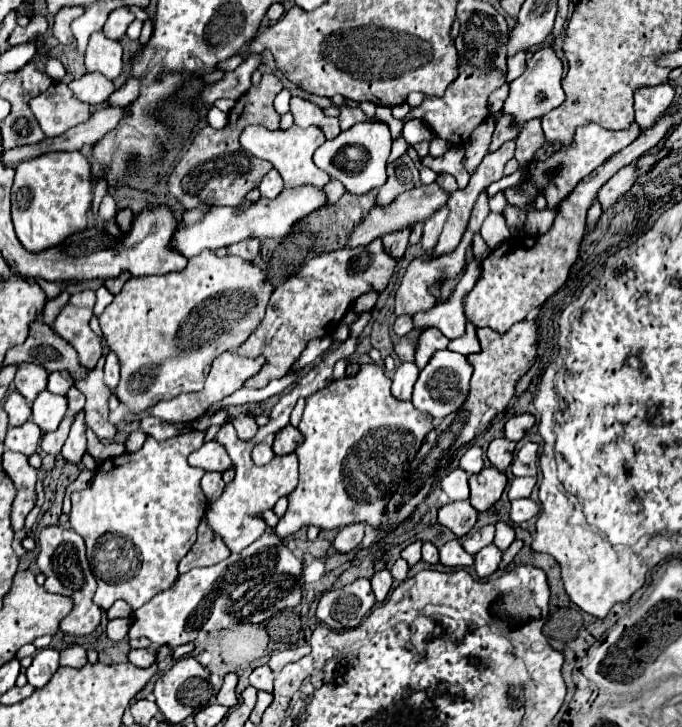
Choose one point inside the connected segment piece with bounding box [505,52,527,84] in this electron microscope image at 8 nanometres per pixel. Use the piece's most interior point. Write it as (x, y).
(516, 67)

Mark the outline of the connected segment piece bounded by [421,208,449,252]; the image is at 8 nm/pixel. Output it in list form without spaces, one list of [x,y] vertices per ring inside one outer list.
[[[441,208],[437,210],[433,216],[429,216],[425,220],[425,226],[423,226],[423,236],[421,236],[421,244],[423,248],[429,252],[429,248],[433,248],[433,244],[437,244],[437,236],[441,234],[441,228],[445,226],[445,216],[449,214],[447,208]]]

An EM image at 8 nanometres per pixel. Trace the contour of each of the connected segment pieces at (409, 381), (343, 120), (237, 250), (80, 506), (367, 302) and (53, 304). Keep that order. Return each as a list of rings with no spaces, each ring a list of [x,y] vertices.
[[[401,364],[393,376],[391,394],[397,400],[411,400],[411,392],[417,376],[419,376],[419,370],[415,364]]]
[[[343,108],[339,114],[339,124],[343,130],[349,130],[357,122],[381,122],[377,118],[367,118],[361,108]]]
[[[247,238],[247,240],[241,240],[237,244],[231,244],[231,246],[219,248],[216,250],[216,255],[223,257],[226,255],[241,256],[243,260],[253,260],[259,252],[259,240],[257,238]]]
[[[187,432],[163,442],[147,436],[147,442],[141,450],[107,458],[95,470],[91,484],[81,492],[71,494],[69,524],[85,540],[87,558],[97,578],[93,602],[99,608],[107,610],[115,600],[125,600],[133,610],[137,610],[149,598],[169,590],[177,582],[177,564],[193,546],[193,540],[197,538],[197,526],[207,510],[207,498],[199,484],[205,470],[187,464],[187,456],[201,448],[201,444],[203,432]]]
[[[367,292],[365,296],[359,296],[357,302],[355,302],[355,306],[353,306],[353,310],[355,312],[371,312],[371,308],[377,302],[377,298],[379,298],[377,292]]]
[[[65,290],[65,292],[61,292],[57,298],[49,300],[46,303],[42,311],[42,318],[45,324],[49,326],[53,324],[55,318],[62,310],[63,306],[67,304],[67,298],[69,298],[69,292]]]

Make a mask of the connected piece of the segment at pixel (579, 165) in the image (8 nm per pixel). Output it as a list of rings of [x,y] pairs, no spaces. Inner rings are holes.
[[[589,122],[585,126],[579,126],[575,130],[575,136],[573,136],[573,140],[571,140],[571,144],[567,148],[557,150],[547,160],[533,160],[533,162],[529,162],[529,166],[523,170],[519,182],[503,192],[507,204],[511,204],[511,206],[515,206],[515,208],[521,210],[521,208],[533,204],[539,194],[543,194],[545,200],[547,200],[547,206],[551,210],[557,210],[559,204],[563,202],[563,198],[569,196],[569,192],[577,186],[579,180],[583,180],[595,168],[599,168],[611,154],[619,152],[627,144],[631,144],[639,136],[639,132],[641,132],[641,128],[637,126],[637,122],[633,122],[627,130],[607,130],[607,128],[603,128],[603,126],[595,124],[595,122]],[[525,184],[533,184],[537,188],[537,194],[525,194],[523,192],[523,186]]]

